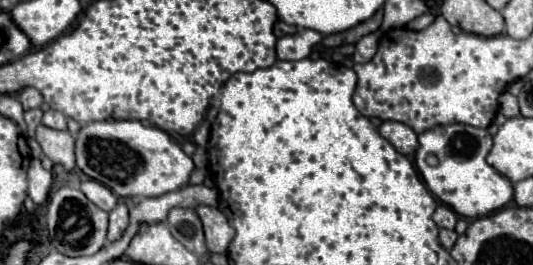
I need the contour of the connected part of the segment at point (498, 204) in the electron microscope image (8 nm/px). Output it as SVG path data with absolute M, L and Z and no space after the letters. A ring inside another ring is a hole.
M385 121L381 123L379 133L387 141L391 141L391 145L395 145L395 149L403 155L411 155L419 147L415 153L415 165L425 185L435 197L439 197L445 205L449 205L455 213L463 217L475 219L489 215L505 207L513 199L513 183L485 161L487 153L493 147L493 139L487 129L475 129L471 125L461 125L461 123L441 125L427 133L421 133L417 141L417 133L409 125L397 121ZM427 155L435 155L439 163L435 167L427 165Z

